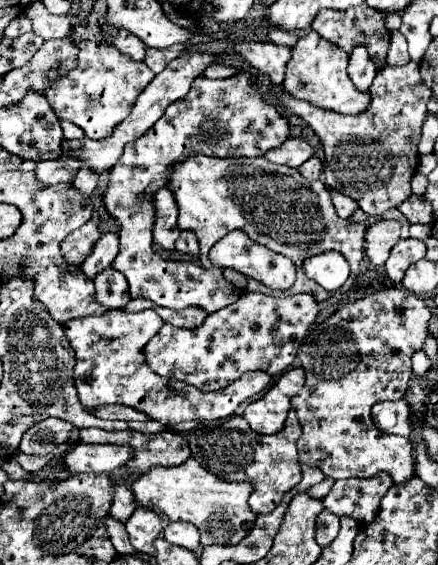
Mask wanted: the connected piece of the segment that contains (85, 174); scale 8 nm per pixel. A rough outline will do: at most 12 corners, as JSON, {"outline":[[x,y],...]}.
{"outline":[[79,169],[75,187],[85,197],[93,197],[95,189],[101,187],[107,177],[87,169]]}

